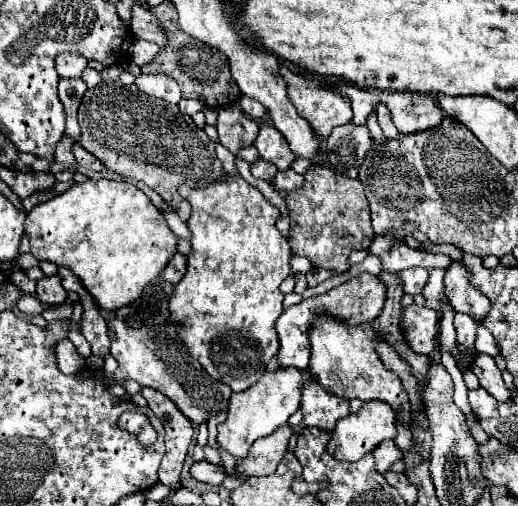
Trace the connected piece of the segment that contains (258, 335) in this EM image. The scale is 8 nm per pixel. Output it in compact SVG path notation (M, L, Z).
M225 172L221 182L213 182L207 188L193 190L181 184L179 194L189 200L193 208L187 222L193 238L191 256L187 258L187 274L177 288L173 288L169 300L169 322L179 324L181 340L209 376L227 384L233 392L241 392L257 384L265 372L265 364L279 350L279 338L275 332L275 322L283 312L283 292L279 286L291 274L291 246L287 236L283 236L275 226L281 212L255 186L245 182L239 172Z

